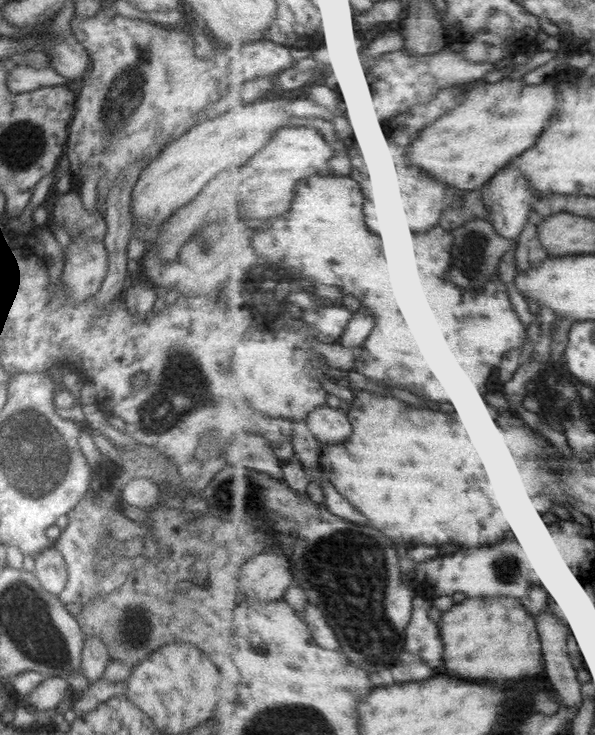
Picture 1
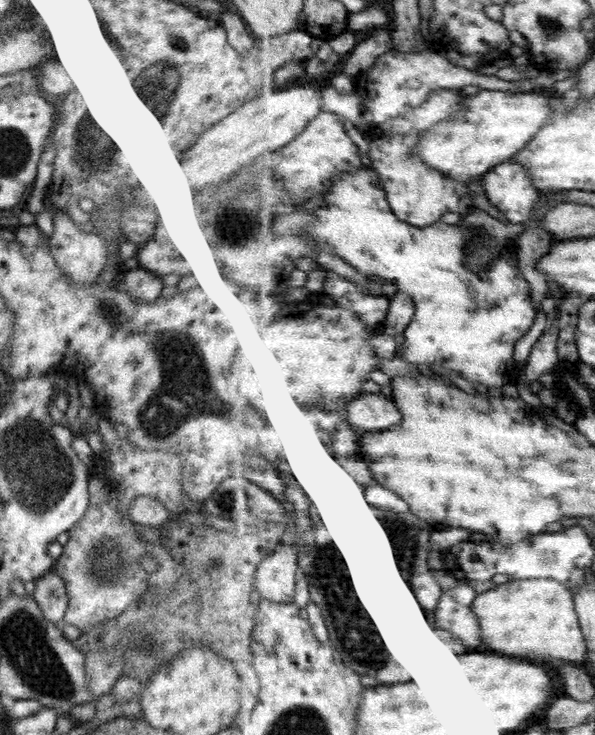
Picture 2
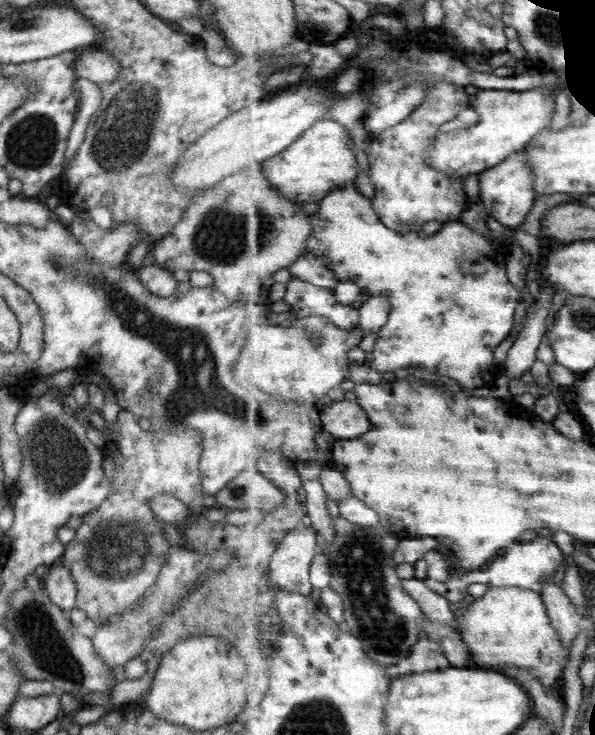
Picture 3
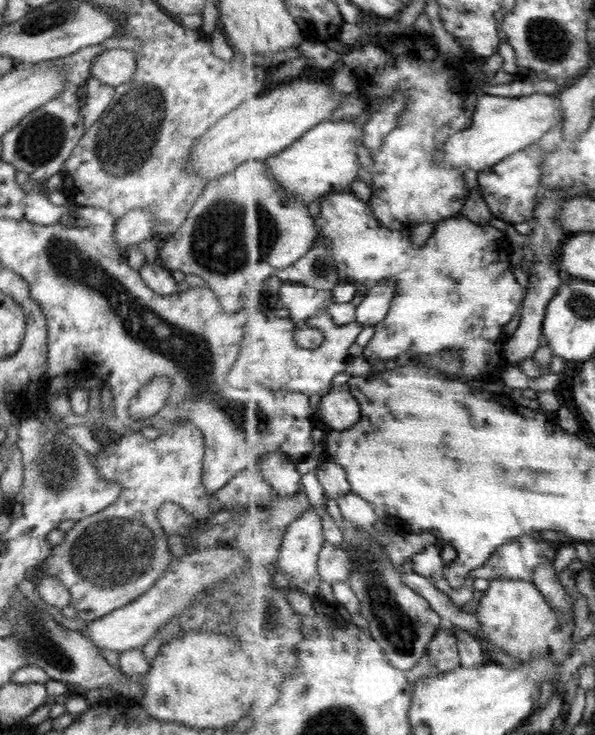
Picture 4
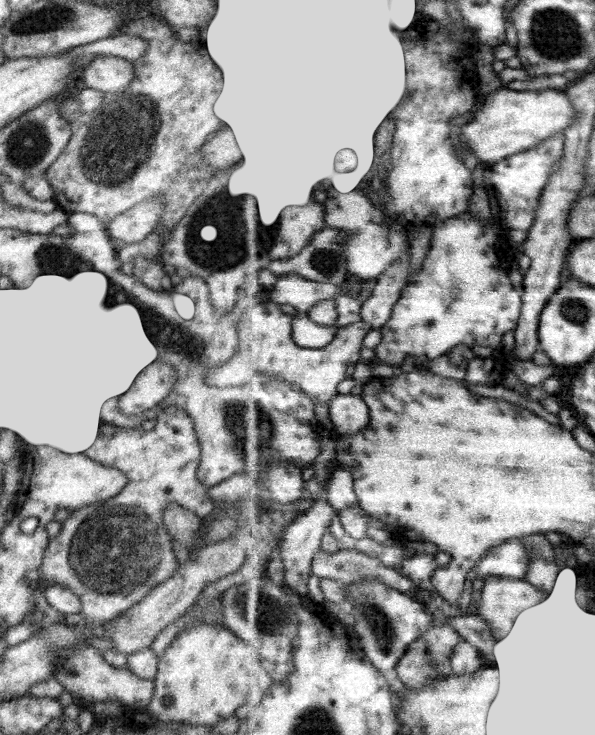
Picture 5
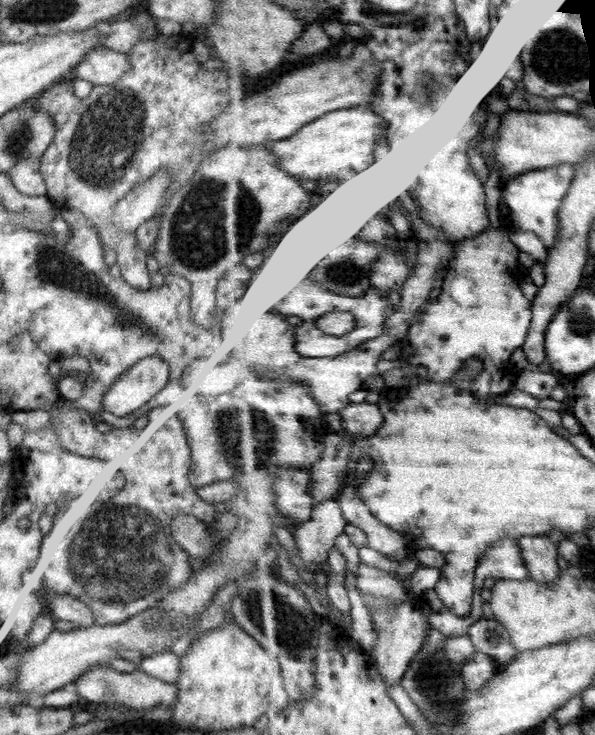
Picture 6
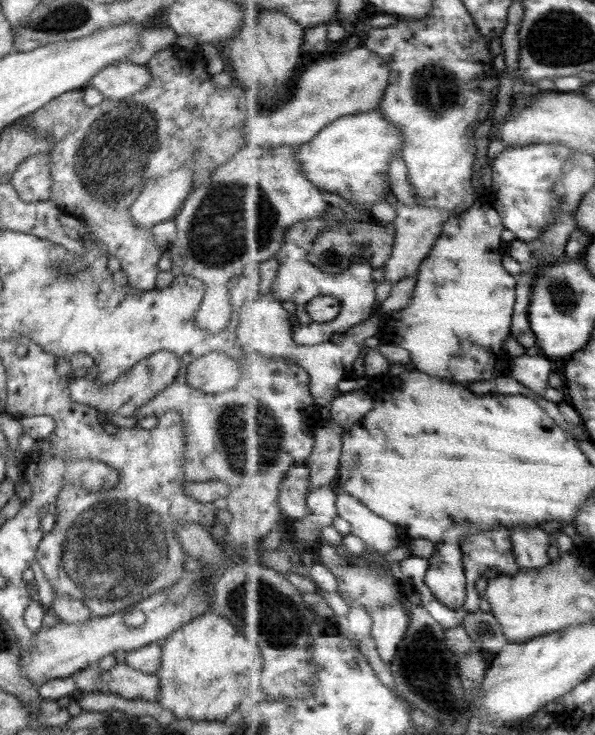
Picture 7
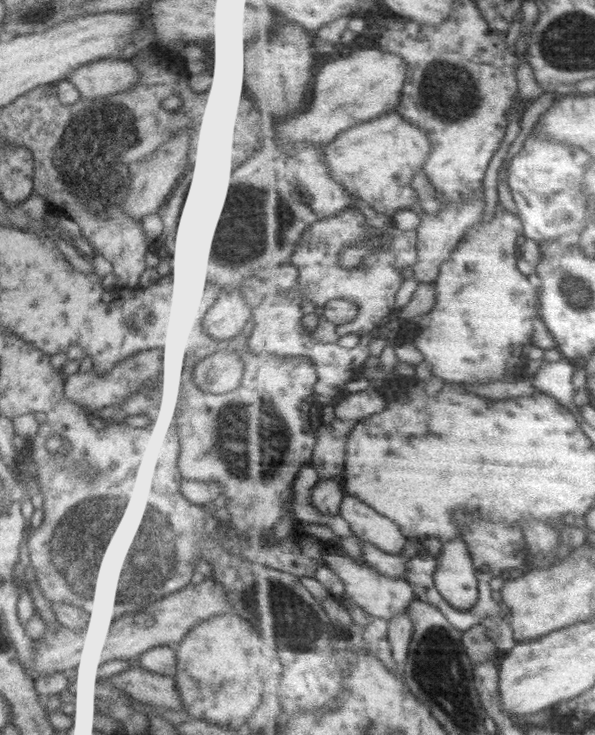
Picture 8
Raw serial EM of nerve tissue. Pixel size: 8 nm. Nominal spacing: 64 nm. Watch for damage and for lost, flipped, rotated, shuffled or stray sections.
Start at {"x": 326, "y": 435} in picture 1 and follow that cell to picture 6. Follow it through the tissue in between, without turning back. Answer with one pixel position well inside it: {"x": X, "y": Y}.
{"x": 361, "y": 420}

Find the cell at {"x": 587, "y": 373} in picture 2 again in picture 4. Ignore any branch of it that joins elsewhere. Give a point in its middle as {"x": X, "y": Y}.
{"x": 579, "y": 321}

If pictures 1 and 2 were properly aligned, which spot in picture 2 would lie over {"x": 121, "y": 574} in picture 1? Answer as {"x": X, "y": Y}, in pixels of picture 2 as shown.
{"x": 128, "y": 592}

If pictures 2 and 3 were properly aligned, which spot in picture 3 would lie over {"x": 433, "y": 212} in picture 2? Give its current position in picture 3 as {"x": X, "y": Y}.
{"x": 420, "y": 219}

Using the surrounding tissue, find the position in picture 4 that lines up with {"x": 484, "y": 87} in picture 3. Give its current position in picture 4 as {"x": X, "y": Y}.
{"x": 478, "y": 94}

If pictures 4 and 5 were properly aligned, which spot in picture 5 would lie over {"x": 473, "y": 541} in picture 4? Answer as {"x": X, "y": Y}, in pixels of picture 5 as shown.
{"x": 472, "y": 545}

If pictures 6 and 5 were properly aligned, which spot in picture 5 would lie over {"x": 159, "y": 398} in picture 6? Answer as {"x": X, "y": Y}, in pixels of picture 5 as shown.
{"x": 169, "y": 397}

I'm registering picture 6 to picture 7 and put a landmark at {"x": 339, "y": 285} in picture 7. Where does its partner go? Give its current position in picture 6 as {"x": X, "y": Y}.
{"x": 357, "y": 300}

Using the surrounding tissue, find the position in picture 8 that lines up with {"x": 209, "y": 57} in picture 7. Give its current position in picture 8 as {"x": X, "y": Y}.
{"x": 193, "y": 54}

